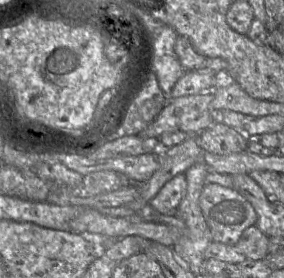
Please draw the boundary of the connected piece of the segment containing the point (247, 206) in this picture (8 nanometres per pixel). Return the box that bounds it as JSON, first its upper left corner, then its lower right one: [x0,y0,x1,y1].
[199,184,256,246]

